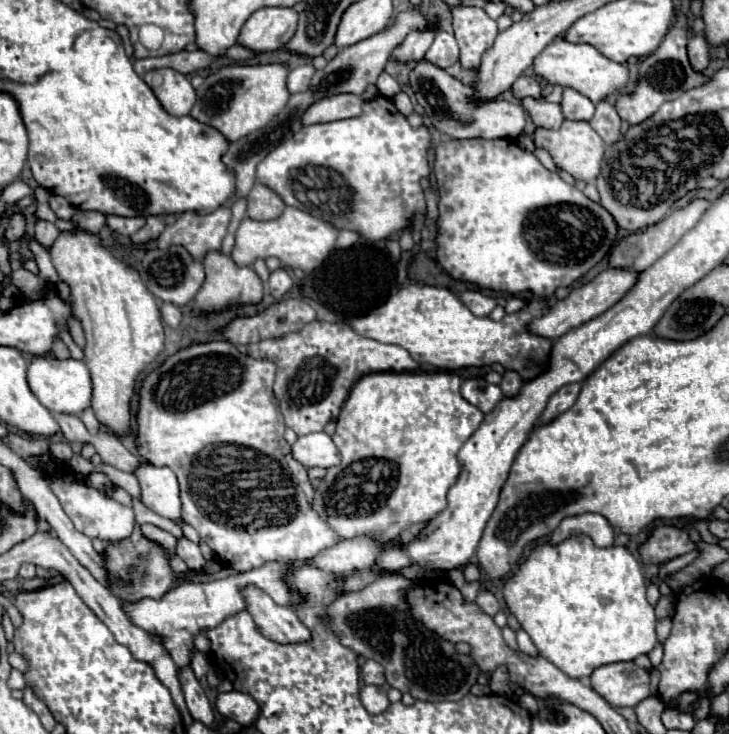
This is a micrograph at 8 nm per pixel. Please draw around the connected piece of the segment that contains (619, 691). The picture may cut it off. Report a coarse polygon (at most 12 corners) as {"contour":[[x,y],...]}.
{"contour":[[630,663],[592,671],[590,685],[612,707],[636,707],[650,675]]}

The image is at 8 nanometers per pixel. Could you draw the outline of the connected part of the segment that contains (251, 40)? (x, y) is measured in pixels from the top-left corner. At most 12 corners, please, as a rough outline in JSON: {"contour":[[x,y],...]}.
{"contour":[[264,7],[244,23],[238,45],[276,51],[296,31],[298,13]]}

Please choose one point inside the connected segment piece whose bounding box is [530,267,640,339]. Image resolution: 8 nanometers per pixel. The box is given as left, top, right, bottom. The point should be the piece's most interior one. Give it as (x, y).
(589, 300)

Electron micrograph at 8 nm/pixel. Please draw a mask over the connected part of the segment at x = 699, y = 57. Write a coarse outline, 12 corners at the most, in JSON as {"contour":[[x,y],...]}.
{"contour":[[704,35],[688,41],[688,59],[696,71],[710,63],[710,45]]}

